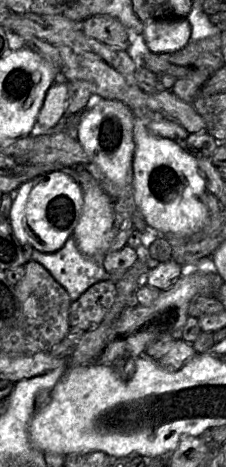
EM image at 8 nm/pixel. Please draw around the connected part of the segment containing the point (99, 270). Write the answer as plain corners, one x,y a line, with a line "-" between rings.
72,236
67,239
64,246
57,252
44,253
33,249
31,260
40,263
47,269
52,277
67,290
71,302
77,300
93,284
107,280
108,276
101,264
101,257
83,255

